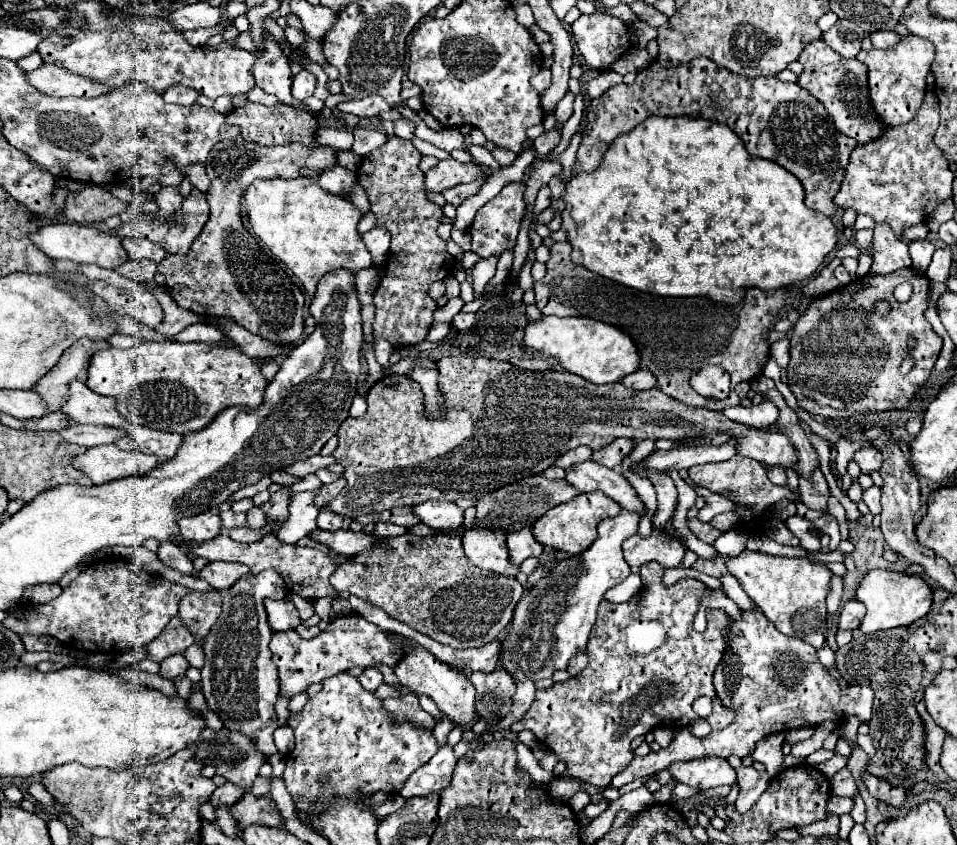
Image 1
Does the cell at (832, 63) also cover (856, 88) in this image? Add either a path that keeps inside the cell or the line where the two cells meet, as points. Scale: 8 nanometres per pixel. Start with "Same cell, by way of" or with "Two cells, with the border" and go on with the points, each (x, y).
Same cell, by way of (837, 65)

